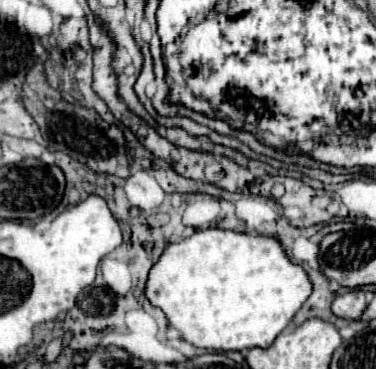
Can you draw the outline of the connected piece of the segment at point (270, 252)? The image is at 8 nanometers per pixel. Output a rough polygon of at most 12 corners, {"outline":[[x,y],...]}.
{"outline":[[273,236],[169,244],[145,296],[205,350],[269,348],[313,292]]}

